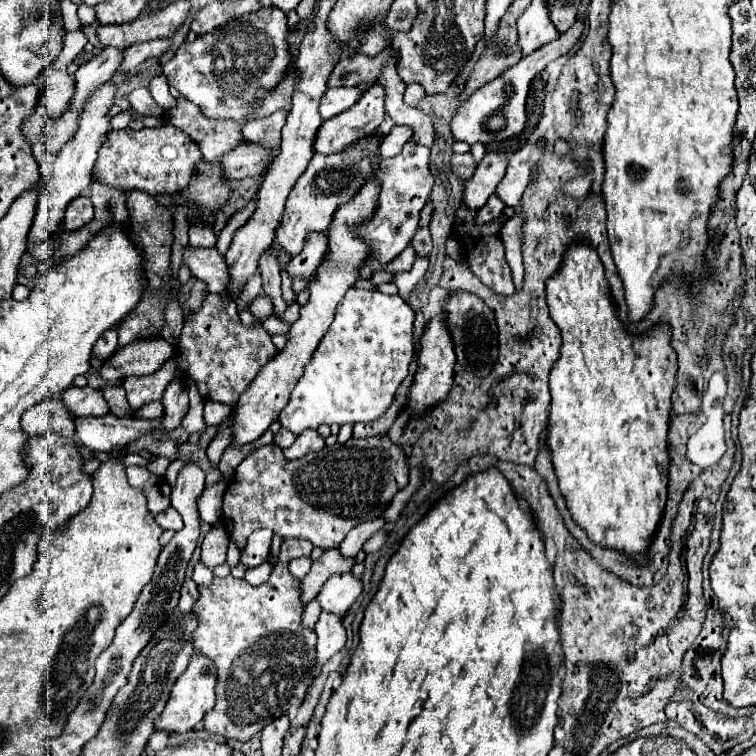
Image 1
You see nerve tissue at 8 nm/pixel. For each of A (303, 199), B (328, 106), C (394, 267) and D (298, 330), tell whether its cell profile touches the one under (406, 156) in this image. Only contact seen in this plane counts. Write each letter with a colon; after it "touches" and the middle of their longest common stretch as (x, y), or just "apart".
A: touches (375, 166)
B: apart
C: touches (397, 255)
D: touches (364, 219)

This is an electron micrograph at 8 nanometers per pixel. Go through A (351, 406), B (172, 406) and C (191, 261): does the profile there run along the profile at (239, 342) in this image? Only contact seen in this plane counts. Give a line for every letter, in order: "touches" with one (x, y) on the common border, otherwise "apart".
A: apart
B: touches (169, 384)
C: touches (217, 294)

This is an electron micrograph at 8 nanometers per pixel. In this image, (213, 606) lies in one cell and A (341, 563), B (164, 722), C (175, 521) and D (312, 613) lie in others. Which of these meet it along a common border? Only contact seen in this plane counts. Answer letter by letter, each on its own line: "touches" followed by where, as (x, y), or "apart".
A: touches (301, 594)
B: touches (215, 682)
C: apart
D: touches (301, 620)

